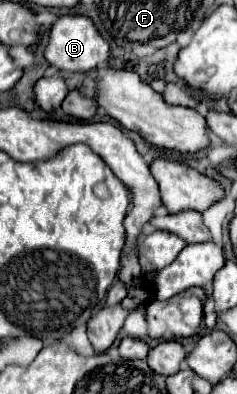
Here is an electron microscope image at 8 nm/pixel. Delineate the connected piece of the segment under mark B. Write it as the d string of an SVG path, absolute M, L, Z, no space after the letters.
M60 16L48 36L48 44L44 48L44 58L50 66L54 66L60 72L86 72L94 70L98 66L106 66L110 58L110 46L108 42L98 34L92 20L88 16Z

